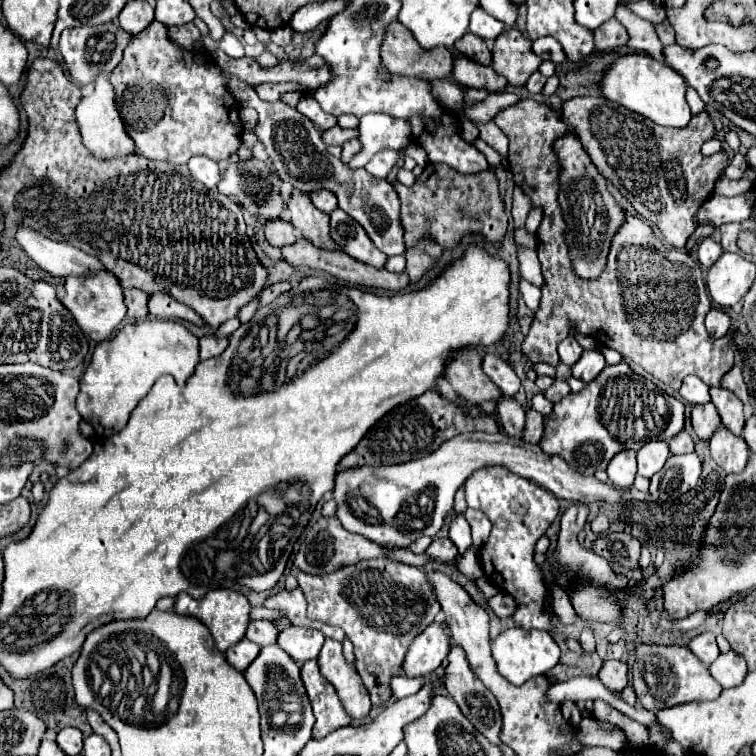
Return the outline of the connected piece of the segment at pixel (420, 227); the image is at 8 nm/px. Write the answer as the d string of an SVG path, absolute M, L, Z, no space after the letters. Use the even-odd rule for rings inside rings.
M429 162L411 188L393 182L393 188L401 200L401 224L405 230L407 248L423 240L425 234L435 238L443 248L455 248L471 230L481 232L489 242L497 244L507 232L507 214L497 178L489 182L493 176L493 168L487 168L479 174L461 174L447 164Z

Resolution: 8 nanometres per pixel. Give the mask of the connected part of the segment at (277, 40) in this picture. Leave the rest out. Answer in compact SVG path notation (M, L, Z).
M289 25L280 26L279 28L272 30L272 42L285 48L288 43L291 42L293 35L294 31L291 30Z

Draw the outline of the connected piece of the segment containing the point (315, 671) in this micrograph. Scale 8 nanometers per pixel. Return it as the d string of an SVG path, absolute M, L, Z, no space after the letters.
M307 660L301 666L301 676L317 718L313 726L313 738L325 738L329 732L349 726L351 716L345 712L335 688L321 676L317 660Z

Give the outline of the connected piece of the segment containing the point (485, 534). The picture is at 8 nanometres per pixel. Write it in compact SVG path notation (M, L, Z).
M471 508L465 512L465 518L469 520L471 530L473 530L473 544L475 544L477 548L481 548L481 546L487 542L487 538L489 538L491 520L487 520L487 516L485 516L483 512L471 510Z

